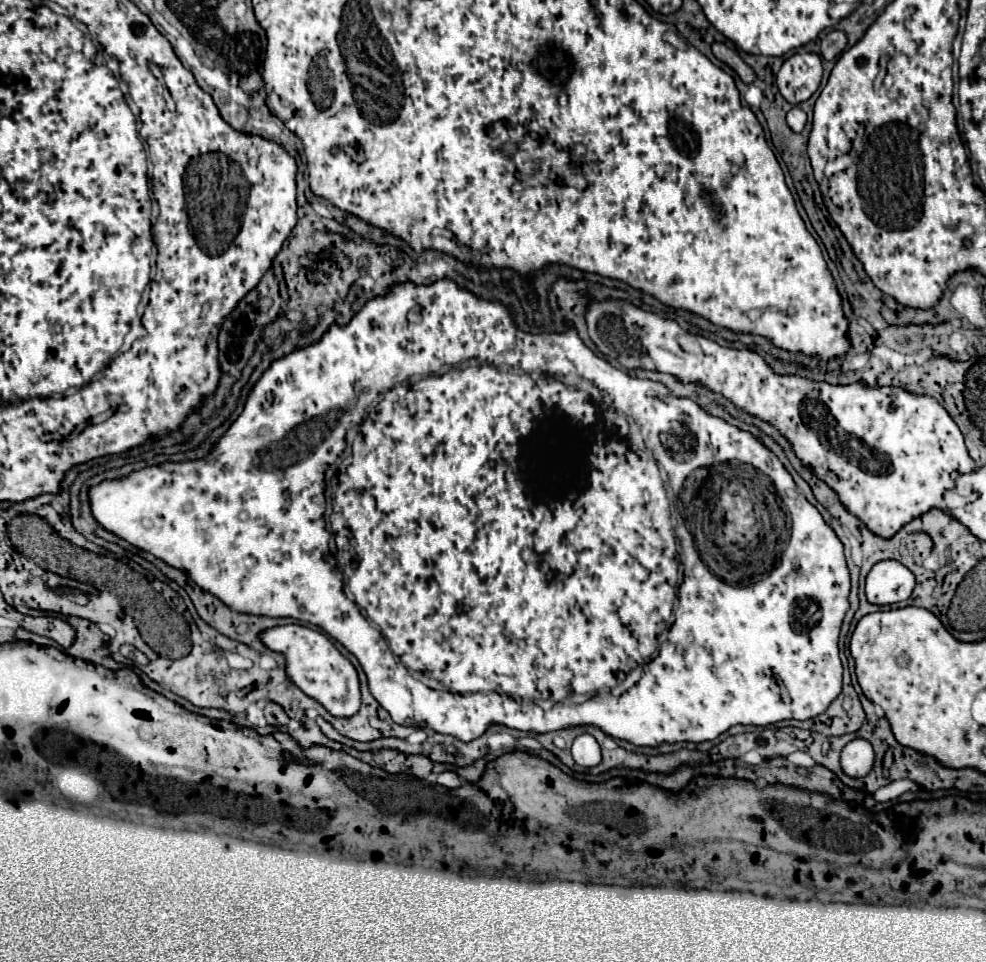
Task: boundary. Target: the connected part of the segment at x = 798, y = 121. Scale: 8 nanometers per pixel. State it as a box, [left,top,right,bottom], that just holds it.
[787,106,807,132]

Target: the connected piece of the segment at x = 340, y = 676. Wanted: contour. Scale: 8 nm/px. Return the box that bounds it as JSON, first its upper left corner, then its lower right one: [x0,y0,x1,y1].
[261,624,361,716]

